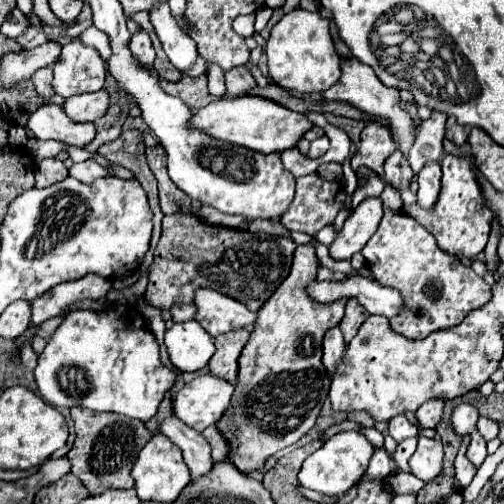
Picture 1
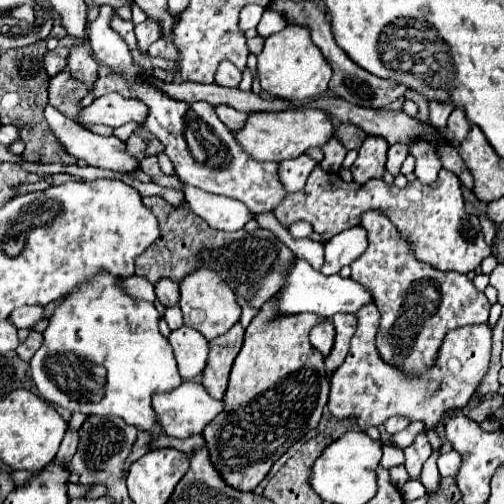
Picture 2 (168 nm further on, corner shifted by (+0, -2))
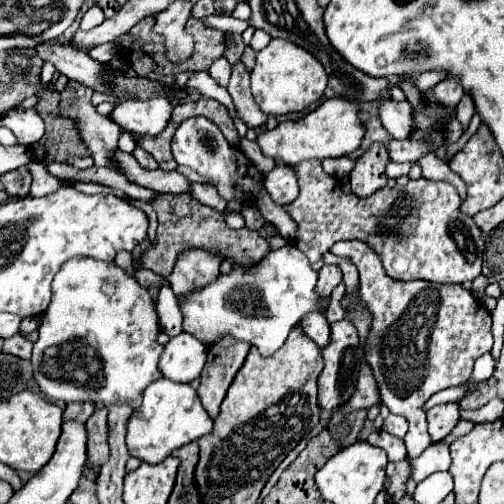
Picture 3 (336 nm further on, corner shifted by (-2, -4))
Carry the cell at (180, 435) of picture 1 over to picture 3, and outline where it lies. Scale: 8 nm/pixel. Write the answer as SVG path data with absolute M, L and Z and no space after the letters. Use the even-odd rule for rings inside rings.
M74 257L62 265L52 283L52 303L40 325L40 337L34 343L32 367L34 379L40 391L52 401L92 401L110 407L114 403L130 403L134 411L142 405L144 389L164 377L158 369L158 359L164 347L158 343L158 313L148 289L126 275L114 263L102 263L98 259Z

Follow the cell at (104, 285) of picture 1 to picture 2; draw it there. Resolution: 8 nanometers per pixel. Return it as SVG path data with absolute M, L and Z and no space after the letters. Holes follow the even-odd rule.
M20 307L20 309L14 309L10 315L8 315L8 321L16 327L16 329L22 329L22 327L34 327L40 317L42 317L42 311L44 307Z

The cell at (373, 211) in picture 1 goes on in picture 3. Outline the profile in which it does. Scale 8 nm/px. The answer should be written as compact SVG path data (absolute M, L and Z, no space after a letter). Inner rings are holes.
M324 265L320 271L318 271L318 285L316 285L316 289L318 289L318 293L322 295L322 297L328 297L330 295L330 291L342 281L342 271L340 271L340 267L338 265Z

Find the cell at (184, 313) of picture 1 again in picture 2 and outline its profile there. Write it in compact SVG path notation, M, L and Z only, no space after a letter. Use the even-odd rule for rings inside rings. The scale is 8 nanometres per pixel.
M166 277L158 279L154 283L154 293L158 297L158 301L164 305L164 307L172 307L178 303L178 283L176 281L170 281Z

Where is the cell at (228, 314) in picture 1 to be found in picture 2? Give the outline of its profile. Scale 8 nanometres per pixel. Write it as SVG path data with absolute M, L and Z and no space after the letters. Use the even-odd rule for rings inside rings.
M196 269L180 281L178 305L184 313L184 325L200 331L208 341L226 333L240 319L240 313L242 313L240 305L234 299L232 289L228 289L228 283L212 269Z

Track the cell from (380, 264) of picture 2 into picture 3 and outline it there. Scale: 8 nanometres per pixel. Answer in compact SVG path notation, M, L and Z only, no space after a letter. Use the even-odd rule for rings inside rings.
M338 241L332 249L338 257L350 257L352 263L360 271L360 297L362 303L372 311L374 321L372 329L366 341L366 361L372 367L372 373L380 387L380 397L384 399L384 405L390 413L398 413L408 419L410 427L404 437L408 457L418 457L422 451L426 451L432 445L432 439L426 431L426 413L422 411L422 405L426 399L430 399L434 393L454 387L460 383L466 383L474 361L492 349L492 317L482 307L482 303L472 295L472 291L464 289L462 285L452 283L432 283L432 281L400 281L390 279L386 275L386 269L382 267L382 257L362 241Z

